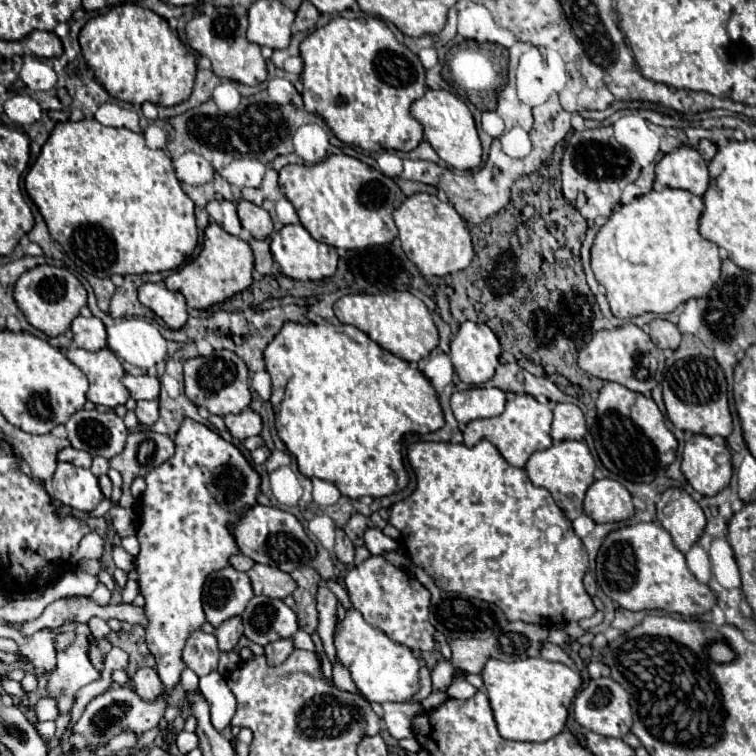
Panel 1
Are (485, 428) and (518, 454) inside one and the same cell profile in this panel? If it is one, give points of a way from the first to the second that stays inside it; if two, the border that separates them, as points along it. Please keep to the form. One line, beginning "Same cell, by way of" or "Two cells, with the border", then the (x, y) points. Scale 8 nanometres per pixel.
Same cell, by way of (510, 437), (520, 441)

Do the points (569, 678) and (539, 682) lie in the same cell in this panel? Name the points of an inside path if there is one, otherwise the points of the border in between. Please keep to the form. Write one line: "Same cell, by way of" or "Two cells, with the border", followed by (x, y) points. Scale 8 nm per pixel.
Same cell, by way of (569, 675)

